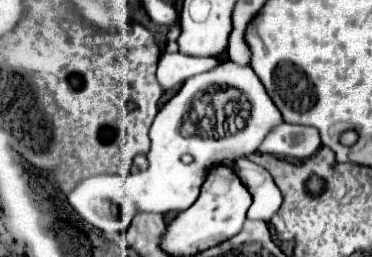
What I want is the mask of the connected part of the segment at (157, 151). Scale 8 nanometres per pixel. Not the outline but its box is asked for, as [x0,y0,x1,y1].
[67,59,283,233]

